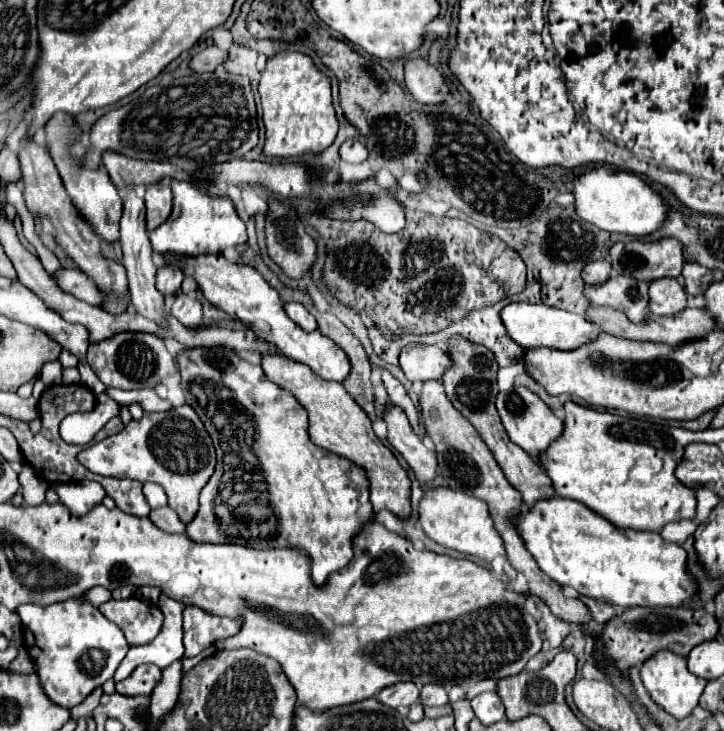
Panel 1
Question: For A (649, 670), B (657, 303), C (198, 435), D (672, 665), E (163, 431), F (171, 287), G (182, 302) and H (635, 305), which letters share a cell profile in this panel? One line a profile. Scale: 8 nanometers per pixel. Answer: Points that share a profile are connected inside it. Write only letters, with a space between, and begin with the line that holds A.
A D
B
C E
F
G
H

